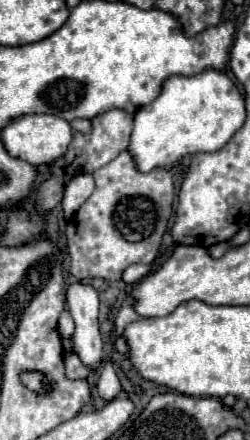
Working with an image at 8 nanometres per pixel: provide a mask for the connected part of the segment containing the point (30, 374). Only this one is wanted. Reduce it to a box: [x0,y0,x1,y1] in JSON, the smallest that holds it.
[20,371,44,391]

